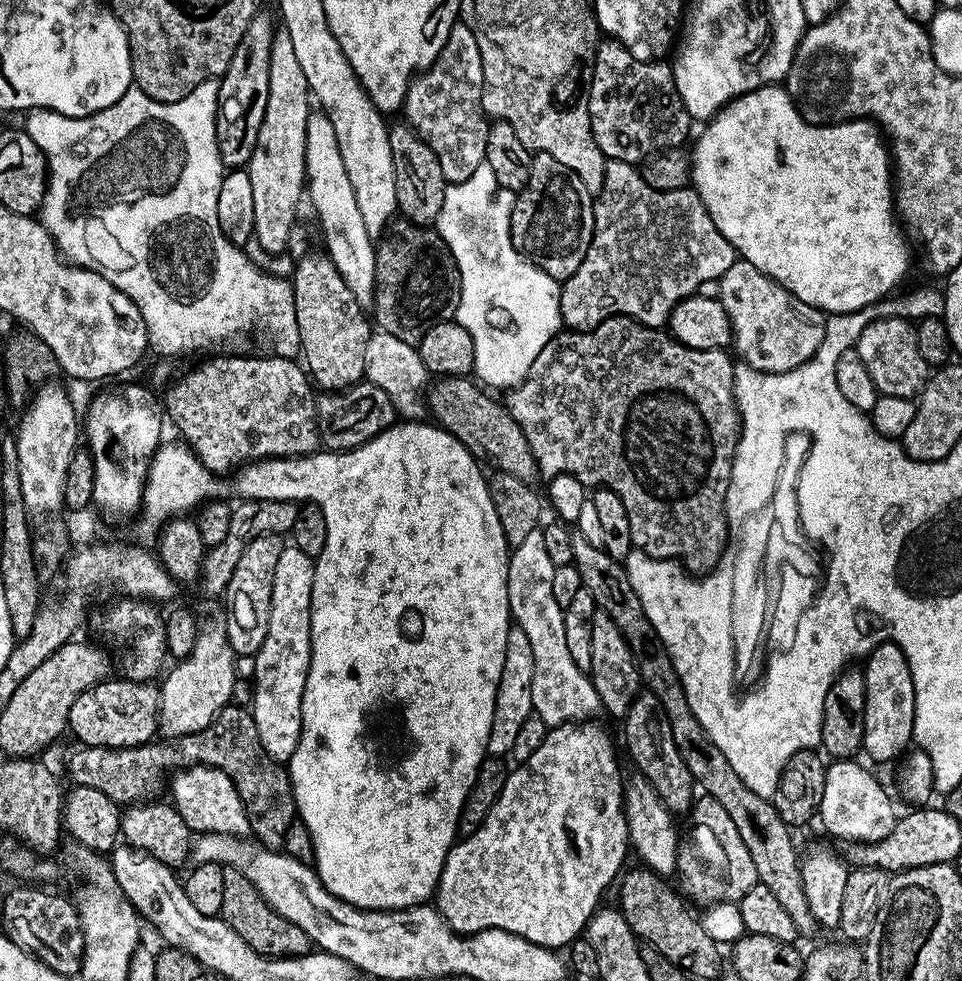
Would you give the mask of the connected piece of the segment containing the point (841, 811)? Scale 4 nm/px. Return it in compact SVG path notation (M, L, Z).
M855 759L832 760L826 767L826 787L822 790L822 802L818 820L832 836L852 836L856 842L880 840L894 830L898 811L892 805L888 792Z

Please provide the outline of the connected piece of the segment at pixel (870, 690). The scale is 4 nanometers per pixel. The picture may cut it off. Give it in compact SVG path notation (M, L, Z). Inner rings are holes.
M882 642L873 652L868 653L862 664L862 671L866 682L863 755L868 755L872 760L895 761L909 747L907 744L911 745L914 740L912 731L916 699L914 678L910 674L906 654L897 644Z

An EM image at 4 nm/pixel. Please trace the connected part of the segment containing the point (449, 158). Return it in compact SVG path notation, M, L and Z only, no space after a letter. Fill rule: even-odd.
M458 22L450 30L446 38L446 46L438 54L438 58L429 68L425 68L413 79L408 87L402 109L407 123L434 150L438 162L442 166L442 174L448 184L466 182L478 170L478 166L485 163L486 138L488 137L489 117L484 115L482 106L482 90L484 89L484 75L482 74L482 54L478 54L478 42L474 42L474 34L463 22Z

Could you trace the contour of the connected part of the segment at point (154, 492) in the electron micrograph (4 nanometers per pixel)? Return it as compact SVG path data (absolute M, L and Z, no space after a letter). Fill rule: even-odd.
M161 443L160 447L157 448L152 456L152 464L148 467L148 480L144 483L144 498L142 501L142 513L144 512L144 517L140 520L141 534L155 537L169 520L183 517L185 514L199 509L200 505L205 502L215 501L215 496L226 495L228 492L228 484L224 480L227 479L221 478L217 473L210 471L209 468L192 453L192 449L183 443Z

